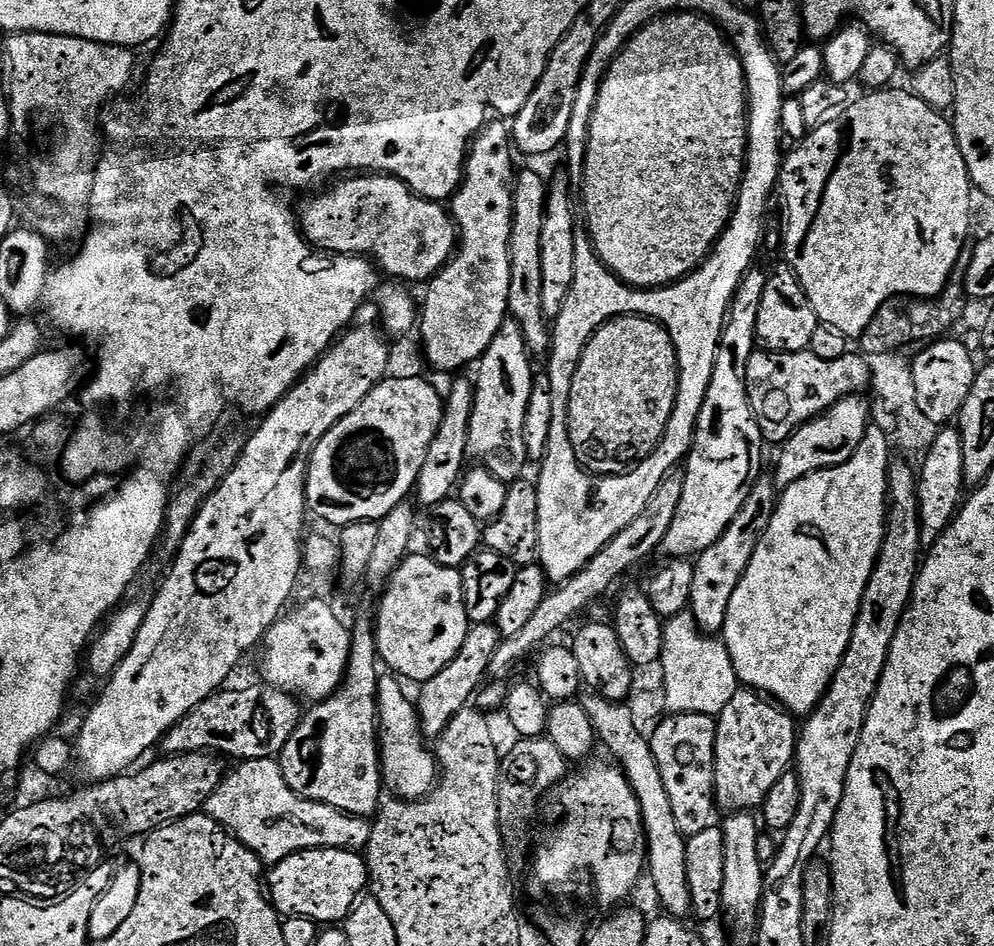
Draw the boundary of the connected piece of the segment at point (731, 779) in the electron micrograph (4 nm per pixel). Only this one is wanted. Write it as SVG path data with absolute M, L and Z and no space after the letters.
M741 687L726 702L726 710L716 720L716 803L729 813L756 810L763 805L775 783L793 767L798 739L798 724L785 709L769 702L761 693Z

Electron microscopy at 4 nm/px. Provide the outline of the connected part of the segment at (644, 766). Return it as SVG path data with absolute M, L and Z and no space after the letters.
M595 694L586 696L583 697L582 703L586 714L590 714L590 722L594 726L599 743L603 747L605 744L609 754L616 758L614 760L622 767L637 796L647 839L646 872L648 876L652 875L656 896L664 907L661 909L666 910L667 915L673 918L684 918L684 915L693 911L690 882L686 874L686 837L678 830L678 822L674 822L674 810L670 806L666 786L662 783L658 762L654 762L651 743L638 734L627 703L607 700L606 697Z

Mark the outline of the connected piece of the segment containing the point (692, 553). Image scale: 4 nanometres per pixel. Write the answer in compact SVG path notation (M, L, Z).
M753 266L749 272L745 272L742 282L736 287L736 296L732 299L732 307L728 309L728 319L724 322L724 332L720 335L718 342L718 354L714 362L714 374L710 374L710 390L706 390L706 402L702 402L702 414L698 414L698 426L696 433L692 439L692 450L686 457L686 463L682 468L682 475L684 478L684 485L682 486L682 502L678 502L678 514L674 514L674 522L670 525L670 530L666 530L666 538L662 545L662 552L665 552L665 557L668 558L695 558L701 552L705 552L710 546L714 546L714 542L718 542L718 538L722 538L722 534L730 526L730 522L734 522L734 518L738 514L738 510L742 510L742 506L746 502L746 498L750 494L754 483L754 475L752 471L755 470L756 464L752 461L752 448L765 447L766 441L762 430L758 426L758 422L752 413L750 406L750 398L746 390L746 366L750 362L752 353L757 347L756 343L756 323L758 322L758 306L762 302L762 294L766 290L766 282L768 281L769 273L759 272L759 267Z

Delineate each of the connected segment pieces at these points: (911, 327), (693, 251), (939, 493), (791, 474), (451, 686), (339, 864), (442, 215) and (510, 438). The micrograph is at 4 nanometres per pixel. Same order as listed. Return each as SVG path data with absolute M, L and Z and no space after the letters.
M966 246L958 258L943 292L931 298L913 298L910 296L892 296L884 301L884 305L874 314L870 326L858 337L859 351L865 357L871 358L887 352L900 352L907 344L923 345L925 342L938 340L949 335L948 332L964 316L964 311L970 305L970 297L964 285L966 270L970 270L972 248Z
M671 12L640 29L600 84L582 165L587 235L608 271L641 290L666 288L695 272L714 251L736 209L747 154L746 78L720 27L696 12Z
M941 427L937 431L934 442L928 447L928 451L923 453L922 460L924 465L919 465L916 485L916 497L920 507L920 542L925 549L930 549L952 525L952 520L966 499L966 485L962 470L962 438L959 427Z
M863 395L847 396L834 406L827 408L822 415L815 416L784 441L779 449L780 457L776 460L776 476L774 483L777 489L789 488L794 482L814 474L818 470L826 470L838 466L850 459L858 450L866 430L870 427L870 404Z
M495 623L472 624L468 629L466 642L462 642L460 653L442 671L434 674L434 678L423 681L421 688L424 689L420 692L420 700L418 696L418 711L420 728L425 737L438 738L442 734L442 730L446 730L450 718L454 718L454 714L458 714L458 710L469 707L471 700L468 699L471 696L473 699L485 683L488 667L498 650L501 639Z
M311 848L305 852L296 852L282 862L271 865L266 876L266 892L273 908L281 917L301 916L315 920L320 926L336 926L348 919L348 913L361 899L360 891L369 887L368 866L365 857L359 851L346 848Z
M349 176L349 180L337 179L324 190L329 192L321 191L316 194L321 196L299 209L298 227L309 245L325 254L363 256L397 281L427 282L441 272L458 247L458 229L451 211L443 203L417 196L397 176Z
M509 318L498 330L494 342L490 342L475 369L476 398L470 420L468 455L479 467L489 468L505 482L521 479L525 475L524 467L530 464L526 418L534 379L532 361L522 330L514 319Z

